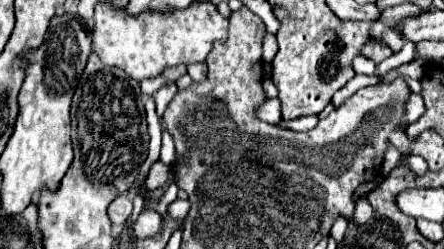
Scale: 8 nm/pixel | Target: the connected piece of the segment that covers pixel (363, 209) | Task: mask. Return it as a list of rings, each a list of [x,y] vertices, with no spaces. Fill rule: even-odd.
[[[362,195],[358,201],[356,201],[356,211],[354,211],[354,221],[358,223],[358,225],[362,225],[362,223],[366,223],[368,219],[372,219],[372,215],[374,215],[374,211],[372,211],[372,207],[366,203],[366,199],[364,199],[366,195]]]

